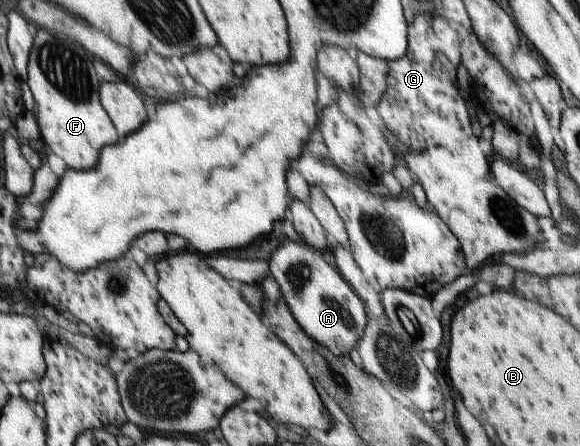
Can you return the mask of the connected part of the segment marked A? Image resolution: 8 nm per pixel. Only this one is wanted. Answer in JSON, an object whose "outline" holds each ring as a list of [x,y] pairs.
{"outline":[[[289,238],[284,239],[271,254],[271,272],[290,303],[298,325],[314,341],[320,345],[324,343],[338,357],[350,355],[352,347],[357,348],[369,316],[344,274],[330,267],[321,251],[313,250],[301,242],[295,243]]]}

